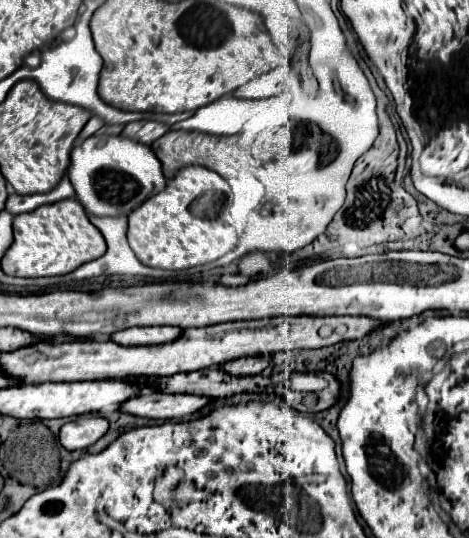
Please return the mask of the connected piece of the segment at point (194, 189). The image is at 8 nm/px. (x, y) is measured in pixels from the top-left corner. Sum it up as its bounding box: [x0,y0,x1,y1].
[127,166,239,270]

